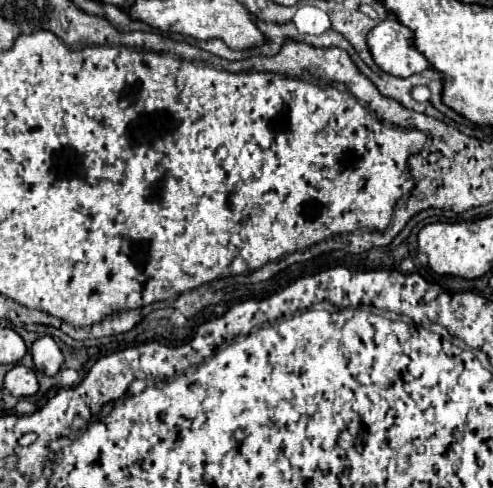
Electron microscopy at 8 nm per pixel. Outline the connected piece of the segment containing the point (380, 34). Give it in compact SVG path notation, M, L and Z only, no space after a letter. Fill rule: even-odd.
M388 17L370 29L366 37L374 63L396 77L410 77L428 67L420 51L408 43L408 27L400 27L396 19Z

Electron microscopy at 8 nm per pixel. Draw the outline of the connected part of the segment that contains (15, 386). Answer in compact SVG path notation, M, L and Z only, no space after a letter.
M14 365L6 377L4 377L4 387L14 395L14 397L28 397L38 391L38 381L32 369L24 365Z

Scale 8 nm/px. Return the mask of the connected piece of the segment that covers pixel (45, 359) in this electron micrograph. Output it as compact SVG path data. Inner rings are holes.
M40 337L30 347L34 365L44 375L56 375L64 363L64 355L52 337Z

